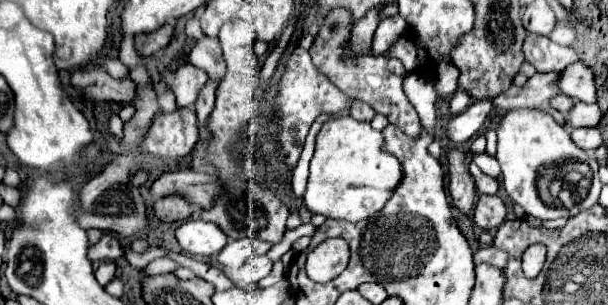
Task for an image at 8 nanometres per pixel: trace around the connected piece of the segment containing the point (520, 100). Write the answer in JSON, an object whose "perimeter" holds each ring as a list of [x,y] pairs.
{"perimeter":[[[535,73],[527,79],[523,87],[511,85],[501,95],[493,97],[493,107],[511,111],[517,107],[541,107],[545,101],[555,97],[559,93],[557,87],[557,75],[555,73]]]}

